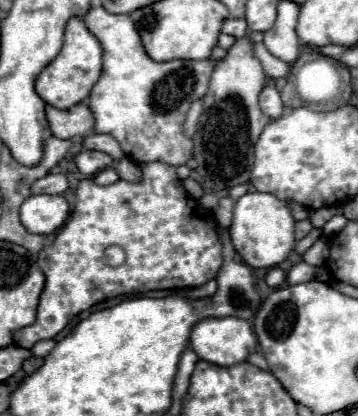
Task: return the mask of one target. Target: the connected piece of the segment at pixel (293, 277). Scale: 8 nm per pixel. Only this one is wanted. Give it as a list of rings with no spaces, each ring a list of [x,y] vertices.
[[[300,262],[296,264],[290,272],[288,272],[288,278],[286,282],[288,284],[300,284],[300,282],[308,282],[308,280],[314,280],[314,274],[316,274],[316,268],[306,264],[306,262]]]

